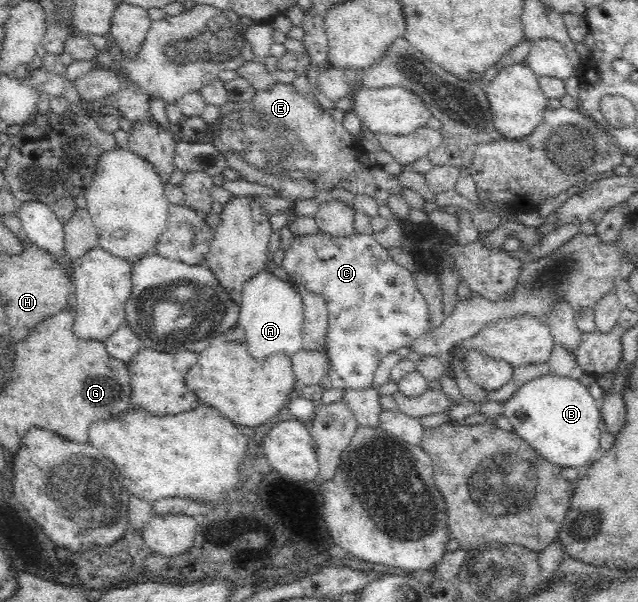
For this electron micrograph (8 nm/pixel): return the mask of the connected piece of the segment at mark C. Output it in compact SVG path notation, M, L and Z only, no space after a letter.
M319 231L317 234L297 236L285 251L282 267L302 288L311 293L321 293L327 305L329 318L324 348L329 359L329 370L319 382L318 386L322 390L373 386L373 376L379 361L390 352L411 346L430 329L428 305L417 289L413 273L396 264L387 249L379 245L371 234L354 233L337 237Z

